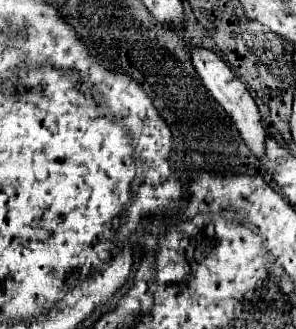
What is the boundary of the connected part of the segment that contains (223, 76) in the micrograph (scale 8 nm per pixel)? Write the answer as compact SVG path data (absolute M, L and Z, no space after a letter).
M192 48L192 62L194 62L194 68L200 74L206 90L226 110L226 114L230 116L232 124L240 132L240 136L246 142L246 146L250 148L250 152L256 158L266 156L266 146L264 146L264 142L266 142L266 126L262 124L262 116L258 112L258 106L256 106L254 98L250 96L250 92L246 90L246 86L242 84L242 80L232 74L232 70L226 66L226 62L222 62L214 52L210 52L206 48Z

